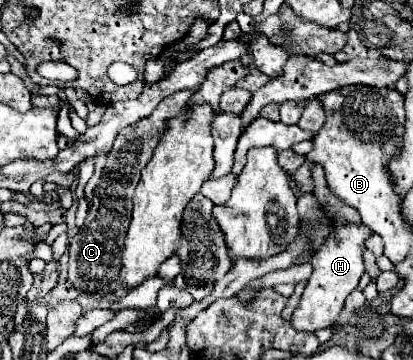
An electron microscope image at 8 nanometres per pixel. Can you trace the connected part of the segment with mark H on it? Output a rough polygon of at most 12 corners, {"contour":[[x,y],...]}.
{"contour":[[335,225],[291,325],[333,327],[365,271],[365,225]]}

